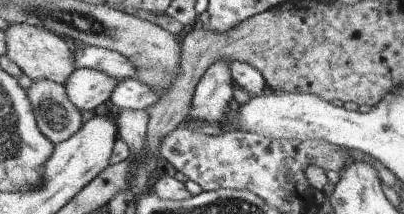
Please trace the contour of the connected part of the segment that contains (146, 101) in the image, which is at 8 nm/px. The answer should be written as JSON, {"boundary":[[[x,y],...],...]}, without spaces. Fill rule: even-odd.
{"boundary":[[[137,78],[119,80],[110,99],[121,110],[147,110],[159,100],[157,93],[153,93],[149,85],[141,83]]]}

